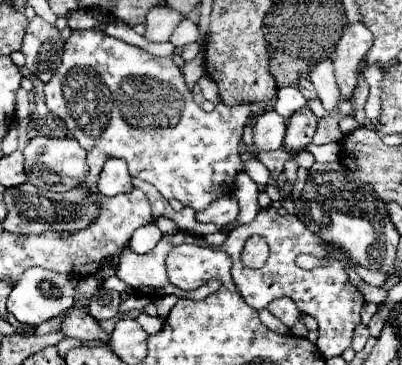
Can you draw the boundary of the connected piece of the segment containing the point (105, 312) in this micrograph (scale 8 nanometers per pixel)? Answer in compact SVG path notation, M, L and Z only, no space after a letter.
M104 291L96 297L92 297L90 301L90 315L96 321L104 321L104 319L112 319L118 315L120 311L120 293L118 291Z

